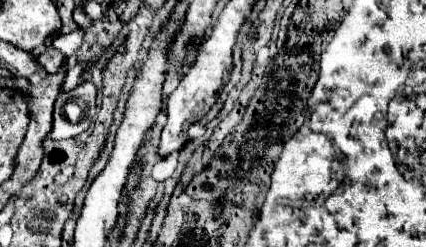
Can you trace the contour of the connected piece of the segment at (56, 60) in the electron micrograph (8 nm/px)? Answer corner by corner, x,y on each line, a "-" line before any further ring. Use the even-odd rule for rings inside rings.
47,47
47,51
41,53
37,59
39,59
39,65
43,65
43,69
53,75
53,73
59,73
59,69
65,65
67,57
61,51
57,51
55,47

